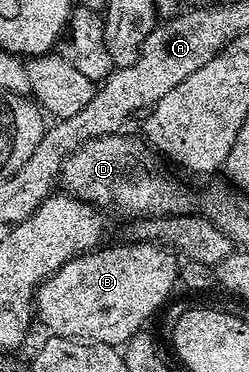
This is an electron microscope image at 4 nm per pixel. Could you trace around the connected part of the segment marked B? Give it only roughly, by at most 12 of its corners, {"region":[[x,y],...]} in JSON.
{"region":[[159,243],[97,247],[36,289],[49,334],[123,347],[178,285]]}

